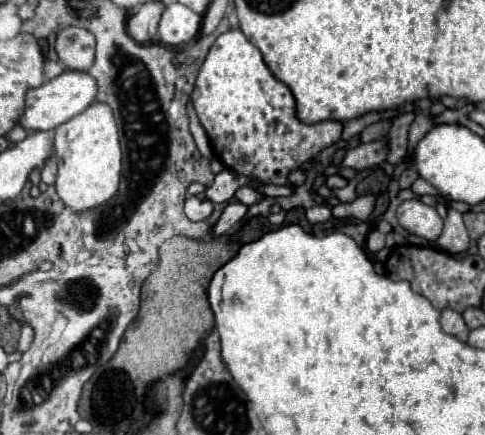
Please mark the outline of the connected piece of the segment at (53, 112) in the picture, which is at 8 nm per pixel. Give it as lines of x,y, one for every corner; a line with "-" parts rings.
66,70
60,76
44,82
42,86
26,92
26,108
18,120
18,126
22,126
28,132
54,130
56,126
68,122
70,118
86,110
90,102
94,102
94,96
96,96
96,80
90,74
78,70

